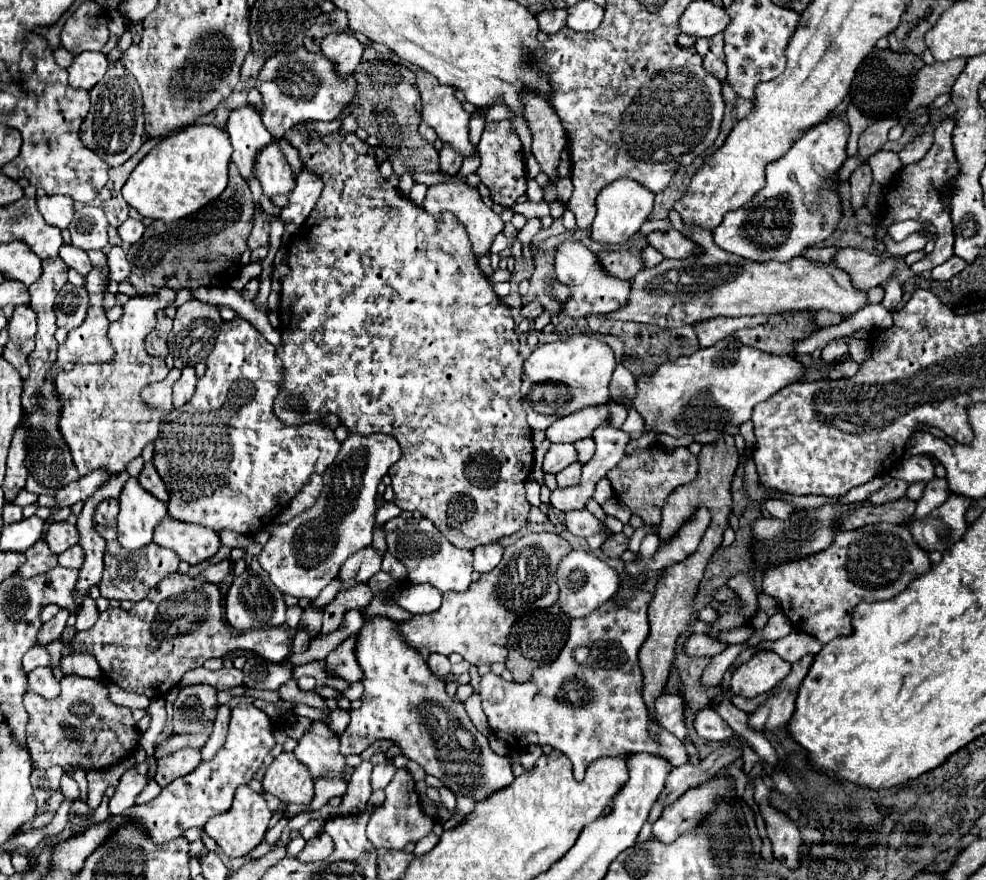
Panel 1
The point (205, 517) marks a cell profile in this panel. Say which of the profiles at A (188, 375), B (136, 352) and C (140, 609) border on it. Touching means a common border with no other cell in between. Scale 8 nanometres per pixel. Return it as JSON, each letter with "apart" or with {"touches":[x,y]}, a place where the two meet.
{"A":{"touches":[191,397]},"B":{"touches":[160,424]},"C":"apart"}

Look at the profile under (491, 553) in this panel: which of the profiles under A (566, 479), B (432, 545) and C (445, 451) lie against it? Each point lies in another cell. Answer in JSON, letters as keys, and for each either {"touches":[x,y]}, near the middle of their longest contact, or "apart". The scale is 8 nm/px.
{"A":"apart","B":{"touches":[472,560]},"C":{"touches":[484,544]}}

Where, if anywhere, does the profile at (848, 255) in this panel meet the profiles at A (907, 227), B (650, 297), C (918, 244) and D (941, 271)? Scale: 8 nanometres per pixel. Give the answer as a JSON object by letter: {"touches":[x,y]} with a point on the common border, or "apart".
{"A":"apart","B":{"touches":[849,277]},"C":{"touches":[893,256]},"D":"apart"}

